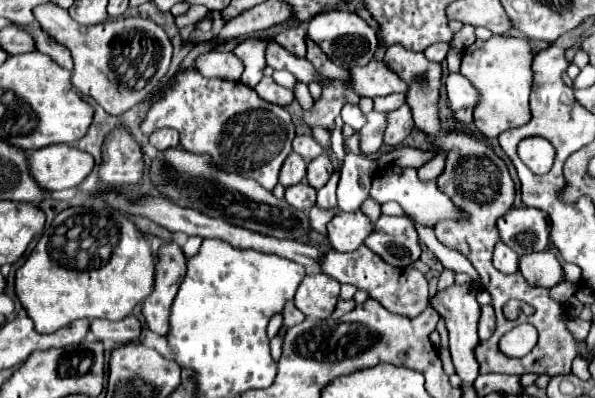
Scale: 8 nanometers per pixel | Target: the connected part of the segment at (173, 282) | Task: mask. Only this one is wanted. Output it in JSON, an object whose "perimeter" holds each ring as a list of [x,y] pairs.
{"perimeter":[[[176,242],[164,244],[158,252],[158,264],[156,264],[156,278],[154,278],[154,290],[142,304],[142,314],[146,318],[148,330],[166,336],[168,334],[168,316],[170,306],[174,302],[174,296],[178,292],[180,280],[186,272],[186,258],[182,248]]]}

